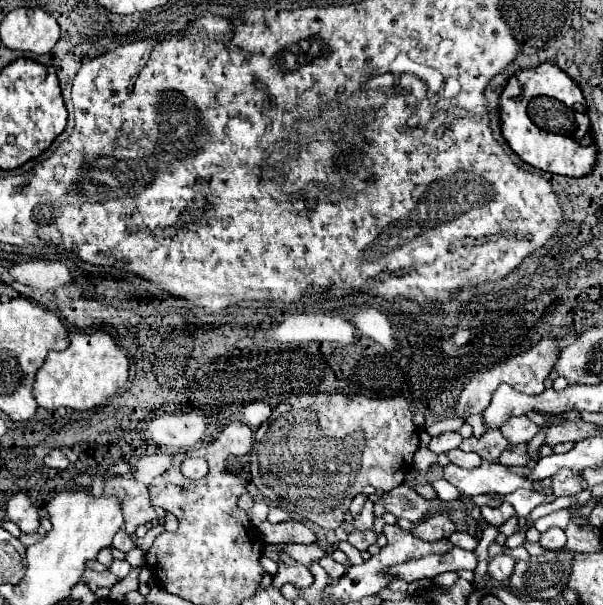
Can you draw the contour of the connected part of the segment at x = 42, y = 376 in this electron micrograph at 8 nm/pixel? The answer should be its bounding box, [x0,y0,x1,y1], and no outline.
[33,331,129,411]

